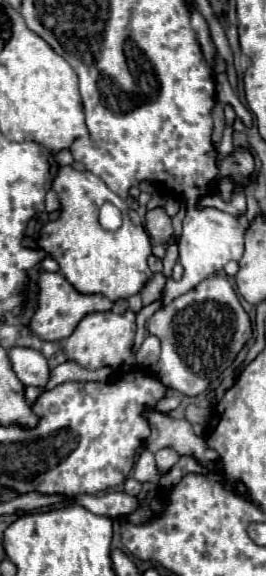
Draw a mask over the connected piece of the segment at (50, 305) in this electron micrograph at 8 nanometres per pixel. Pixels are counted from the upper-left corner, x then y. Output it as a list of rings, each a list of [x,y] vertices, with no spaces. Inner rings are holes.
[[[44,271],[40,275],[38,283],[40,283],[40,301],[38,301],[38,311],[34,313],[34,317],[30,321],[30,329],[44,341],[68,339],[84,315],[112,309],[112,301],[108,297],[84,295],[84,293],[76,291],[60,273],[46,273]]]

